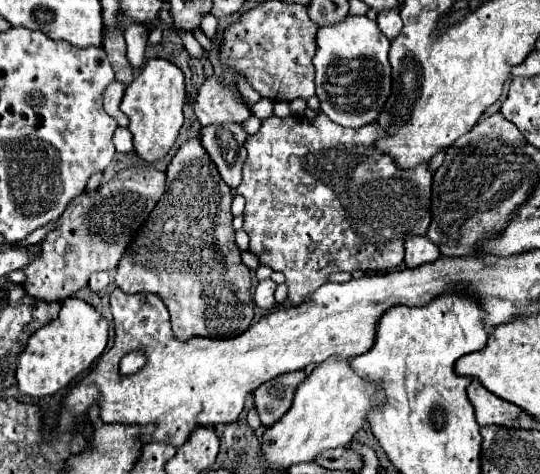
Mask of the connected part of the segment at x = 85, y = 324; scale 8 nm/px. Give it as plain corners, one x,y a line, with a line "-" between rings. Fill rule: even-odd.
69,297
63,301
59,317
37,329
27,343
27,349
19,355
17,363
17,383
23,395
31,397
45,397
53,395
65,385
69,385
79,373
87,371
97,359
109,339
109,323
107,319
97,313
89,303
77,297

